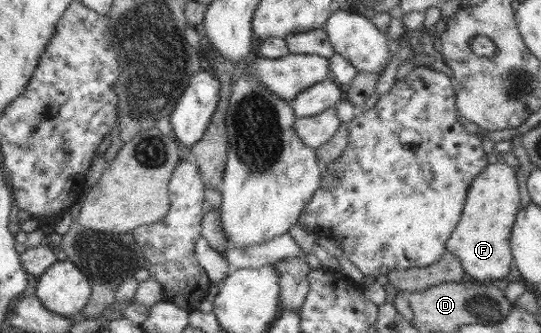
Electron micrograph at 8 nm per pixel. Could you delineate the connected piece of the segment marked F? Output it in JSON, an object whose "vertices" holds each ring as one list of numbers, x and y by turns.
{"vertices":[[502,161,489,164,473,179,467,190,460,220,445,246,451,254,460,259,466,275,473,277,476,282,493,283,509,275,513,263,511,230,520,205,516,169,513,167]]}

